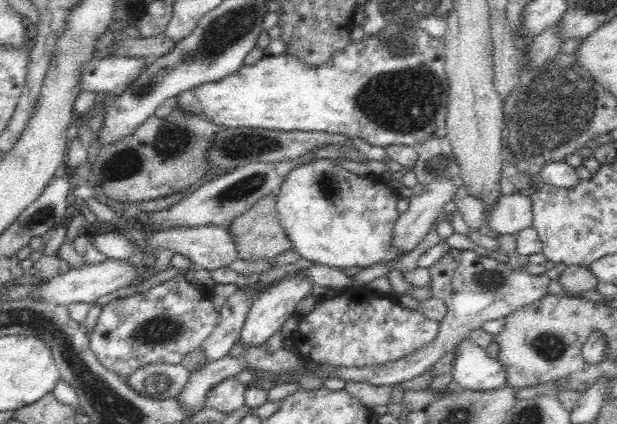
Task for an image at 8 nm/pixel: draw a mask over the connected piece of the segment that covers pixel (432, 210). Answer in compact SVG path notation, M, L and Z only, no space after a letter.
M435 180L421 194L413 194L408 209L393 224L391 245L403 254L413 250L427 236L443 206L459 196L460 190L451 180Z

